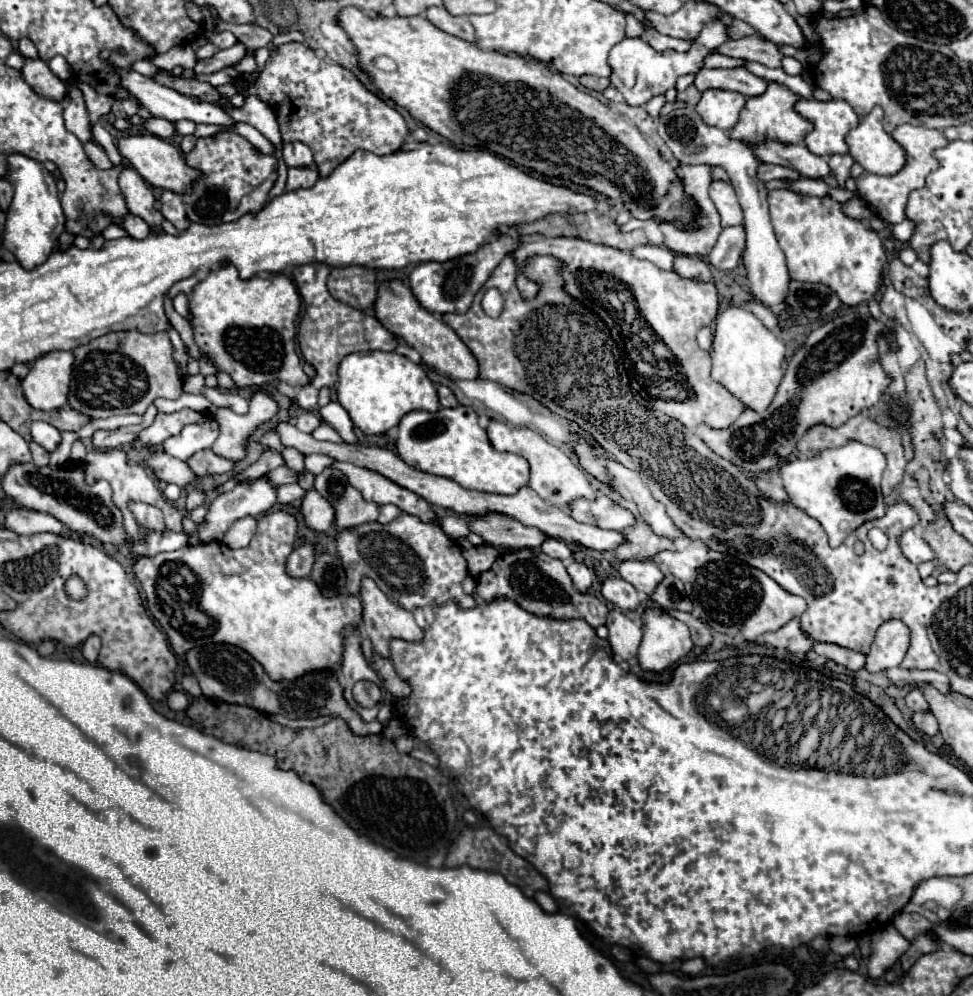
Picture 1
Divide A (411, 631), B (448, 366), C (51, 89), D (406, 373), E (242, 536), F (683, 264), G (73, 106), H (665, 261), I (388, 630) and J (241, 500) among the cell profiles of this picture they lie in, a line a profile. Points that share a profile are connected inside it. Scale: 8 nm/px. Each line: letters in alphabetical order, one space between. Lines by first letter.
A I
B
C
D
E
F
G
H
J

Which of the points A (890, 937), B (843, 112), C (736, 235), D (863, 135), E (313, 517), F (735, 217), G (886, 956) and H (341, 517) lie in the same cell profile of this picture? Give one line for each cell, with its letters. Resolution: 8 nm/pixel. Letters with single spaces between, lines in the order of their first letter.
A G
B
C
D
E
F
H

